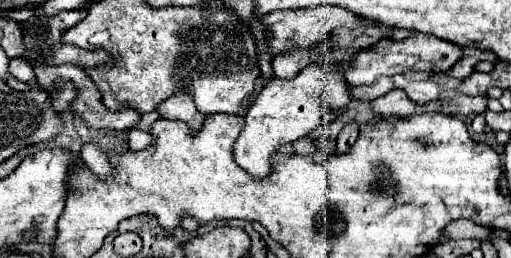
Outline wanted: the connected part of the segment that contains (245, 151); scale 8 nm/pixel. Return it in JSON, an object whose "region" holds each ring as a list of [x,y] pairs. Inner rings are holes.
{"region":[[[323,63],[307,65],[295,79],[271,79],[245,115],[245,127],[235,141],[235,161],[255,177],[265,177],[269,173],[269,157],[281,145],[303,139],[319,125],[335,121],[341,111],[353,101],[351,87],[337,67]],[[325,103],[331,103],[333,113],[327,111]]]}

